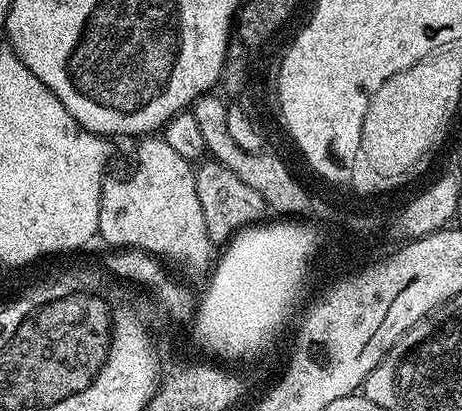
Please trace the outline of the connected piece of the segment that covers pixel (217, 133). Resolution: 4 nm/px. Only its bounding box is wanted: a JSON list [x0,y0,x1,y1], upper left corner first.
[189,93,307,217]

